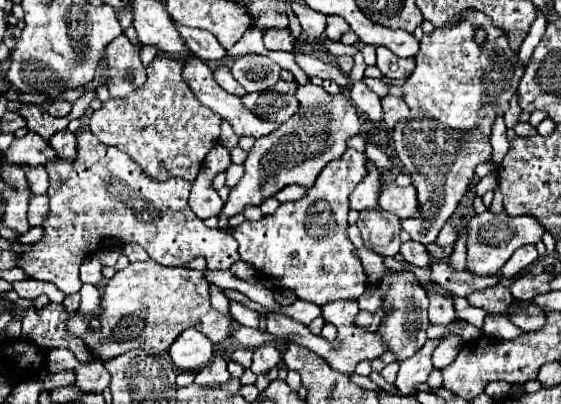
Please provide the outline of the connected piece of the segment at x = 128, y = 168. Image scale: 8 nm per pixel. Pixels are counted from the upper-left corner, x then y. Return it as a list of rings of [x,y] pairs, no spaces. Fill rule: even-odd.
[[[83,129],[77,133],[77,155],[75,159],[61,159],[53,157],[45,165],[49,173],[49,211],[43,227],[43,239],[27,245],[25,251],[19,253],[17,267],[21,267],[29,277],[39,281],[51,281],[55,283],[63,293],[79,293],[81,279],[79,279],[79,267],[87,255],[93,255],[99,249],[107,247],[123,247],[125,243],[139,243],[147,255],[157,261],[159,265],[171,265],[171,267],[183,267],[195,257],[207,259],[207,269],[231,269],[233,263],[241,261],[237,251],[237,241],[221,231],[221,229],[209,229],[205,223],[193,215],[193,211],[187,205],[191,183],[185,179],[169,179],[169,181],[157,181],[151,179],[133,159],[129,159],[119,149],[107,147],[89,131]]]

